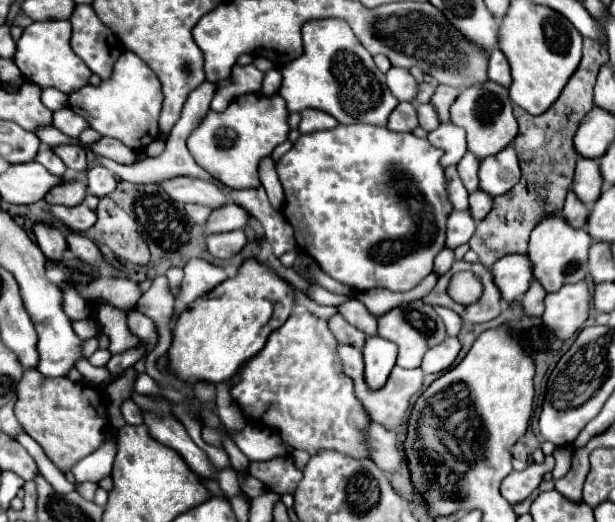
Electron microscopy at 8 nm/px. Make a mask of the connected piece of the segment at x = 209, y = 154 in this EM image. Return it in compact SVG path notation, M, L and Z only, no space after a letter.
M245 94L235 98L225 112L213 112L203 118L203 122L187 138L187 148L195 162L209 174L219 178L231 188L255 188L259 186L257 164L263 156L269 156L273 148L287 140L287 108L279 94L263 98L257 94Z

